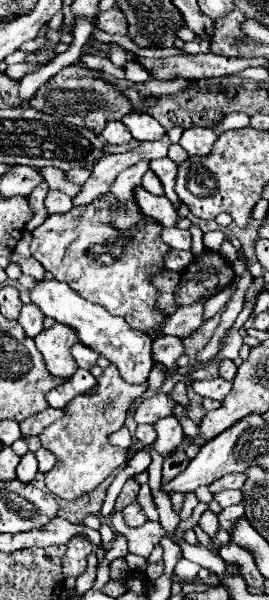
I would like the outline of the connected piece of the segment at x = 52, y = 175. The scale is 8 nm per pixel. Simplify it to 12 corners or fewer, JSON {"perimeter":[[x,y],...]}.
{"perimeter":[[55,167],[41,169],[49,189],[75,197],[79,185]]}

